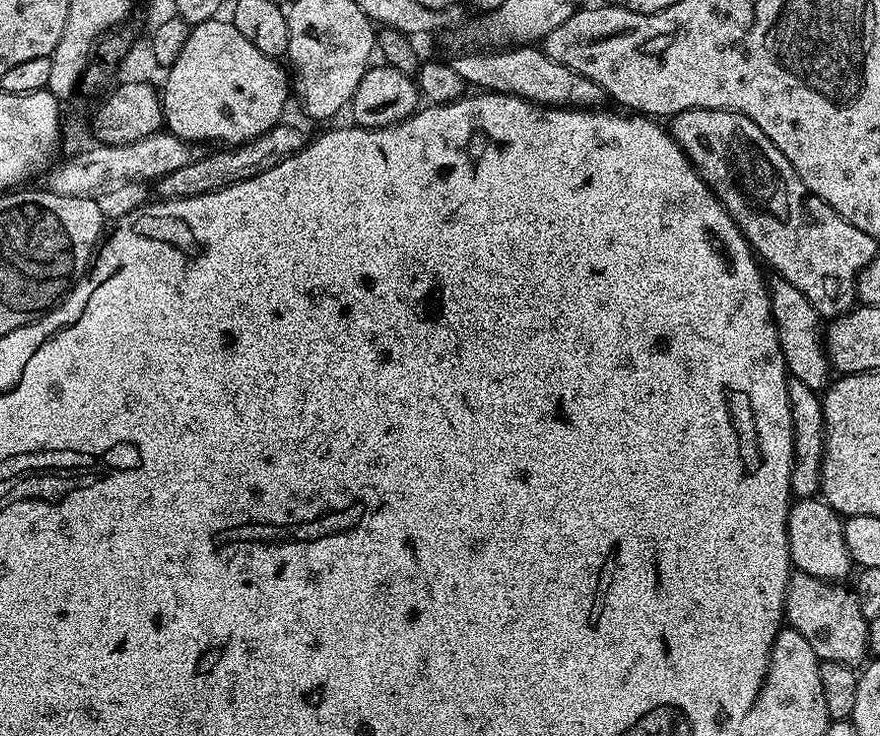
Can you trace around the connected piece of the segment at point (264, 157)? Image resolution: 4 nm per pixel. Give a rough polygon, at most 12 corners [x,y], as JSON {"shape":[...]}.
{"shape":[[298,125],[209,151],[155,181],[162,200],[258,178],[300,151]]}

